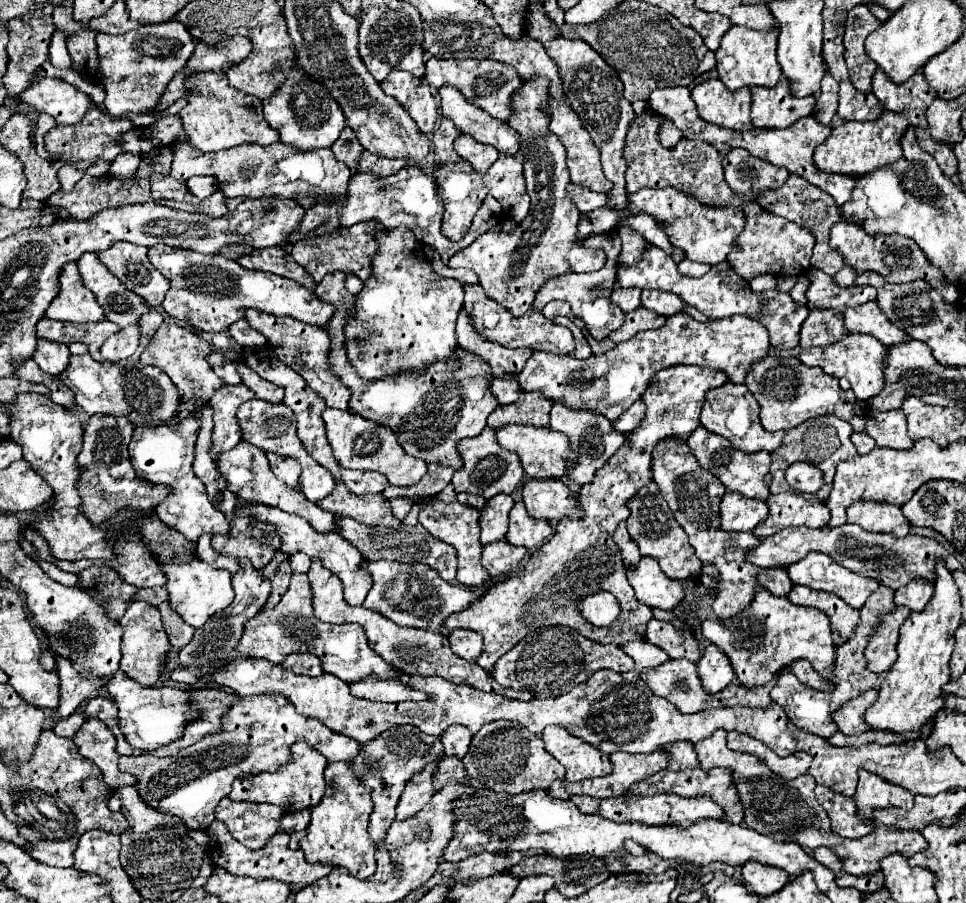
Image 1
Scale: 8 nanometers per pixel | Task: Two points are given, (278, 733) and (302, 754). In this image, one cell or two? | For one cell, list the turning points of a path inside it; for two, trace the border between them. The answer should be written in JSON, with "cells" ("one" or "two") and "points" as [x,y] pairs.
{"cells":"two","points":[[285,765],[292,762],[292,745],[300,741],[305,741],[308,745],[311,745],[311,748],[315,748],[322,755]]}

